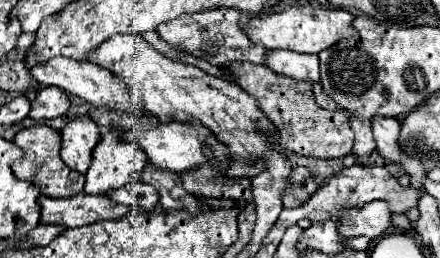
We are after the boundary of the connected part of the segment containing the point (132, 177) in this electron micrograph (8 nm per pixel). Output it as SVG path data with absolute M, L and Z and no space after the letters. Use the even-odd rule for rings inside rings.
M107 132L93 150L93 162L85 174L85 194L107 194L137 182L147 156L137 144L119 140L117 132Z

